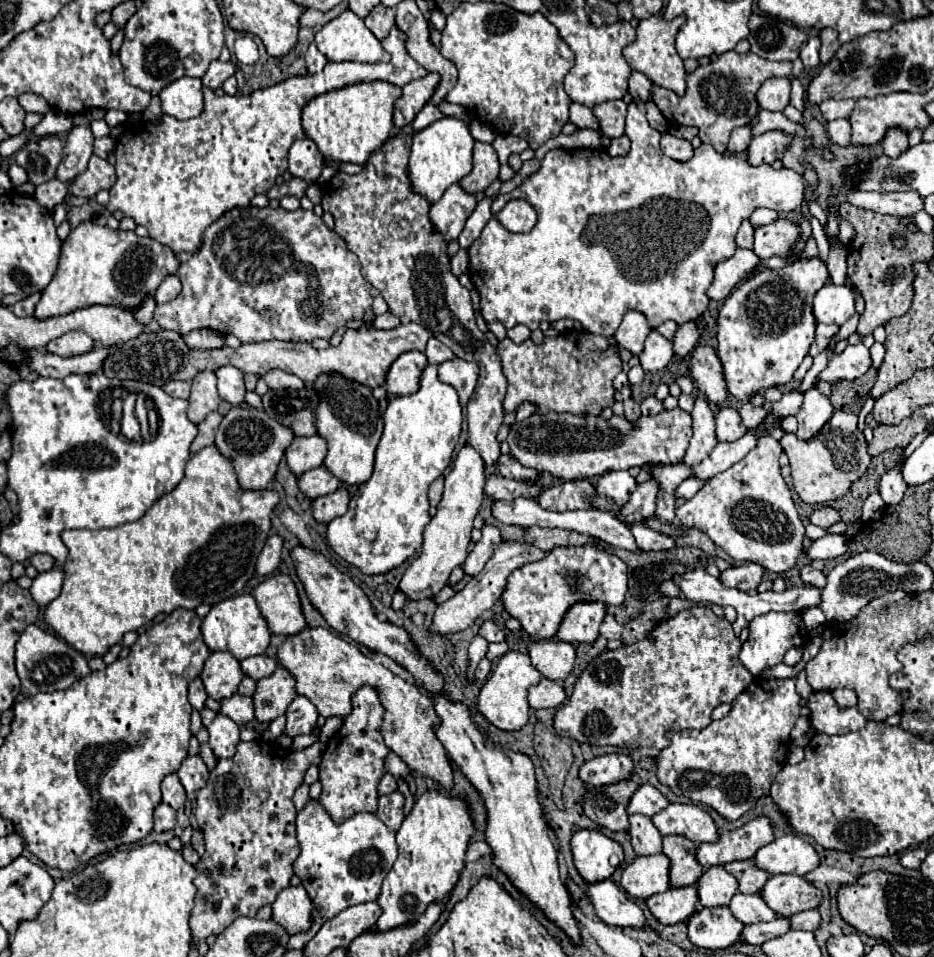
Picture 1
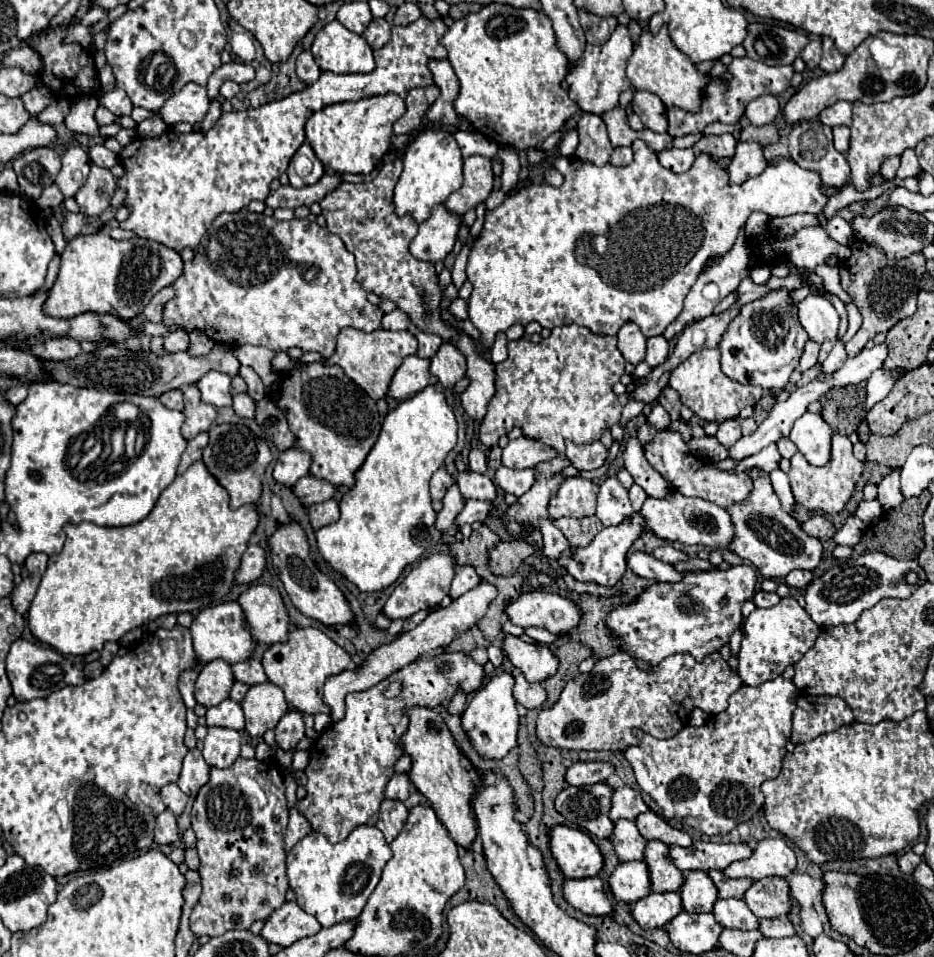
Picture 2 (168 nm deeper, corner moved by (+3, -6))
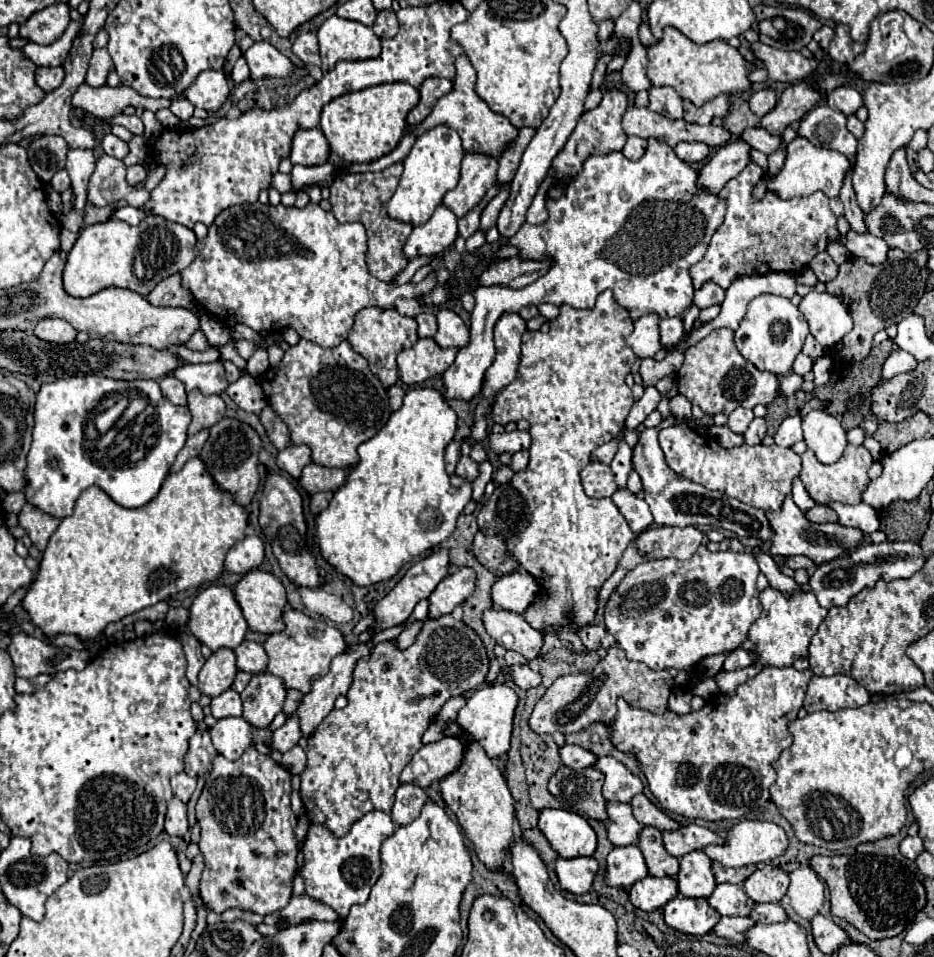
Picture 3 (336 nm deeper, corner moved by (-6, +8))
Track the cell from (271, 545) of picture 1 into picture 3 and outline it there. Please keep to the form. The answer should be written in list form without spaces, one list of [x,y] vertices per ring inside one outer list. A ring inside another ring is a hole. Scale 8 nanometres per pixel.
[[[246,536],[230,548],[224,560],[224,568],[234,574],[246,574],[258,568],[264,560],[264,542],[258,536]]]

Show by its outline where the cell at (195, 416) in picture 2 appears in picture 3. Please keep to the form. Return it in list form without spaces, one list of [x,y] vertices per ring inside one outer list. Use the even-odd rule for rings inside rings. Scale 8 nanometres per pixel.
[[[192,390],[188,394],[188,410],[192,414],[192,422],[188,426],[188,436],[196,434],[204,428],[212,428],[226,414],[226,406],[220,396],[204,396],[198,390]]]

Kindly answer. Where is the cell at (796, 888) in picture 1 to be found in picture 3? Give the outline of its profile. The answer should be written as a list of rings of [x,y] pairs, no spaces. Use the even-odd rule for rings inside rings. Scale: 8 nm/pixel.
[[[766,864],[744,880],[744,894],[754,902],[780,902],[786,894],[790,878],[778,866]]]

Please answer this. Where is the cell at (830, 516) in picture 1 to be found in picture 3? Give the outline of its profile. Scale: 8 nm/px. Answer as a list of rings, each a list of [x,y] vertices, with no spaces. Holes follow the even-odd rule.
[[[814,506],[806,512],[806,518],[810,522],[838,522],[838,516],[830,506]]]

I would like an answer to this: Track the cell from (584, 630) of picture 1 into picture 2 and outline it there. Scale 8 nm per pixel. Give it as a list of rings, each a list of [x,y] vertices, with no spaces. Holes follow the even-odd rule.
[[[545,590],[521,594],[513,602],[509,600],[505,612],[509,614],[509,620],[521,628],[537,626],[555,636],[571,634],[583,616],[581,608],[573,600]]]

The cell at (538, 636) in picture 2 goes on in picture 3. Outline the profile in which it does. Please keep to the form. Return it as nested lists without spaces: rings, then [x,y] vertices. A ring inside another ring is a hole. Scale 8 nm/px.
[[[618,568],[618,570],[604,582],[604,586],[602,586],[602,590],[600,590],[600,598],[602,598],[602,600],[606,600],[606,598],[614,592],[614,588],[620,584],[620,580],[626,576],[626,572],[628,572],[628,570]]]

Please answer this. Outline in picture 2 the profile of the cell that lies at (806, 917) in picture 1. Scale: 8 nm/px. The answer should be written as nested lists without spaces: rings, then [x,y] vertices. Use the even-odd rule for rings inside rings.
[[[771,918],[771,920],[761,920],[759,930],[763,932],[765,938],[785,938],[785,936],[795,936],[795,926],[789,918]]]

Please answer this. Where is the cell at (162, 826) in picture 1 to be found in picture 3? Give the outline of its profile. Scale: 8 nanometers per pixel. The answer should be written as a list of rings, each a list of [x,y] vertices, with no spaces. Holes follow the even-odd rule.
[[[172,798],[168,802],[166,812],[166,832],[170,836],[184,836],[188,832],[188,820],[186,820],[186,804],[178,798]]]

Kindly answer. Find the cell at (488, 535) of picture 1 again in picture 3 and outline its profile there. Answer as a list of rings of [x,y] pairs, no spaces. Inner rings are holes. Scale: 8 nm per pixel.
[[[452,568],[450,574],[428,596],[428,618],[450,614],[474,592],[476,576],[470,568]]]

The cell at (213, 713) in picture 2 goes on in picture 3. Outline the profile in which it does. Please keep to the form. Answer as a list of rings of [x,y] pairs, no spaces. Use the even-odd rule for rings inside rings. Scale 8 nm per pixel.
[[[232,688],[226,690],[226,692],[222,692],[220,696],[212,698],[210,710],[212,710],[212,716],[216,720],[230,718],[230,716],[242,716],[242,700],[240,700],[240,694],[234,692]]]

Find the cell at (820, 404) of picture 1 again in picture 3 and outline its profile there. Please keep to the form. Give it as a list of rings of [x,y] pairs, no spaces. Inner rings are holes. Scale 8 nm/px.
[[[812,410],[804,416],[802,430],[804,442],[822,464],[834,464],[840,460],[846,448],[846,432],[834,416],[824,410]]]

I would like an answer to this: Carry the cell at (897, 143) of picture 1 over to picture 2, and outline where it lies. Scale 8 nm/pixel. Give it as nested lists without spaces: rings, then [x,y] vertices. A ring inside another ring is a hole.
[[[891,156],[891,158],[887,158],[887,160],[881,164],[881,174],[883,174],[883,178],[893,180],[897,168],[899,168],[899,156]]]

